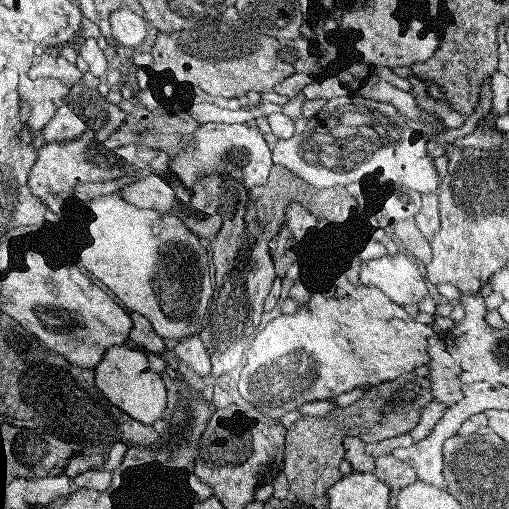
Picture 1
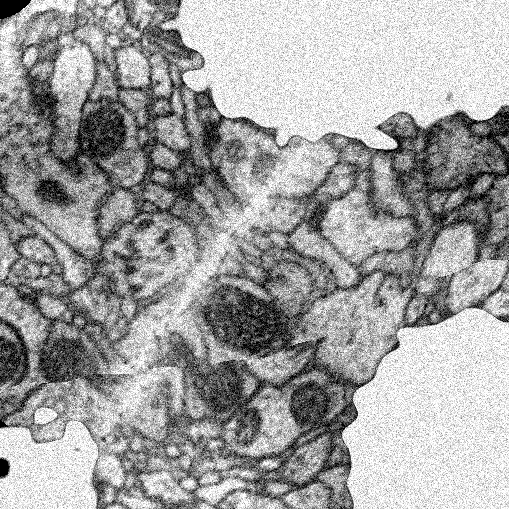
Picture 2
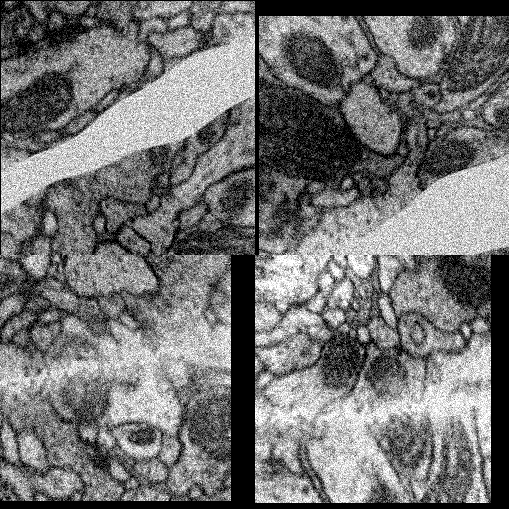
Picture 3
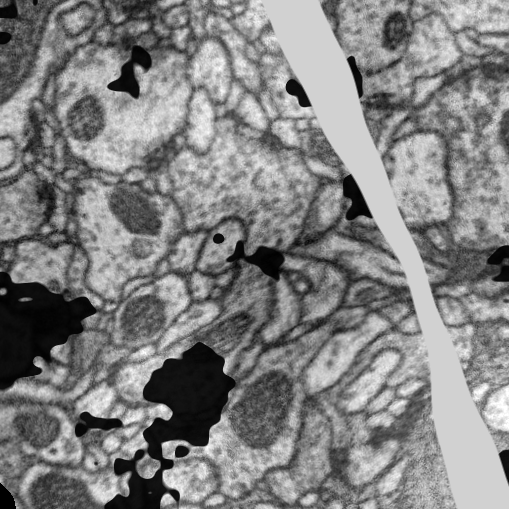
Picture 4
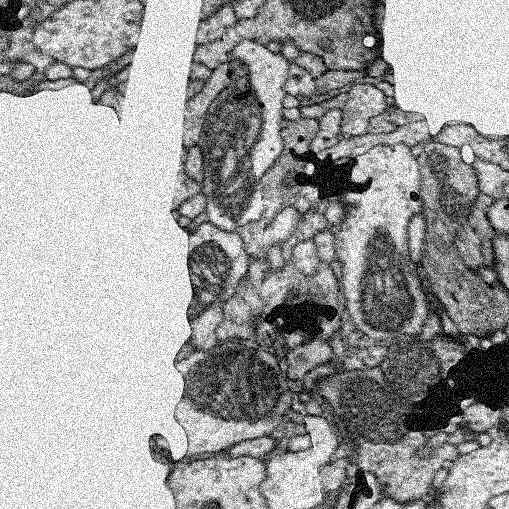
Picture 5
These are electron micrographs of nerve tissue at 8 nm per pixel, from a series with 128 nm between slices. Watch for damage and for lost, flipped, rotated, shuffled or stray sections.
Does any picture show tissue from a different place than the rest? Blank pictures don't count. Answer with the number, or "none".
4

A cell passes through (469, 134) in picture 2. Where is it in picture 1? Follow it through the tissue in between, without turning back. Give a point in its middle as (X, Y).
(235, 454)

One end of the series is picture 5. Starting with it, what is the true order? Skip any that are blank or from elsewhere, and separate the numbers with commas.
5, 1, 3, 2

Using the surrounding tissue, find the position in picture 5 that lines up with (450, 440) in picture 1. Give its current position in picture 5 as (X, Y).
(503, 156)

